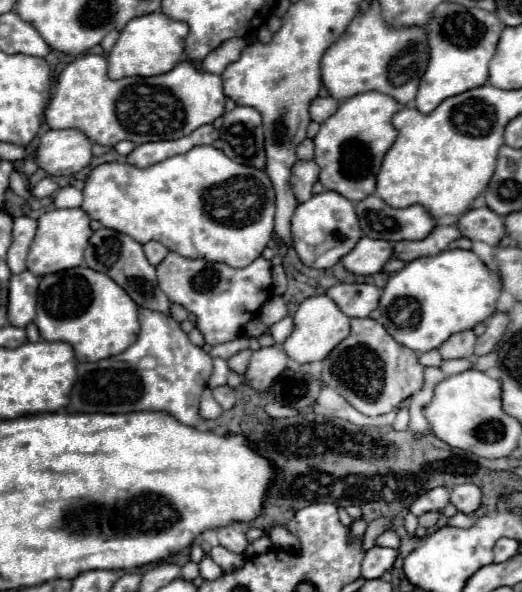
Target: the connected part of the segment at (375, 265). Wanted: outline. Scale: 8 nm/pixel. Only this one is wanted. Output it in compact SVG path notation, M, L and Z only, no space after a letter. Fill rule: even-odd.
M364 236L354 246L354 250L340 260L340 264L356 276L368 276L368 274L378 274L390 258L392 258L392 242L372 240Z

